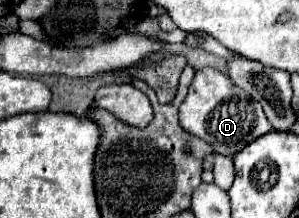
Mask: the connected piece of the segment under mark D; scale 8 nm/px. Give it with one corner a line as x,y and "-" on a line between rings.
202,68
196,72
190,92
186,100
180,104
180,124
190,132
212,144
214,152
234,156
244,146
254,142
258,136
274,130
262,110
262,106
252,100
242,88
234,86
232,80
214,70
214,68

